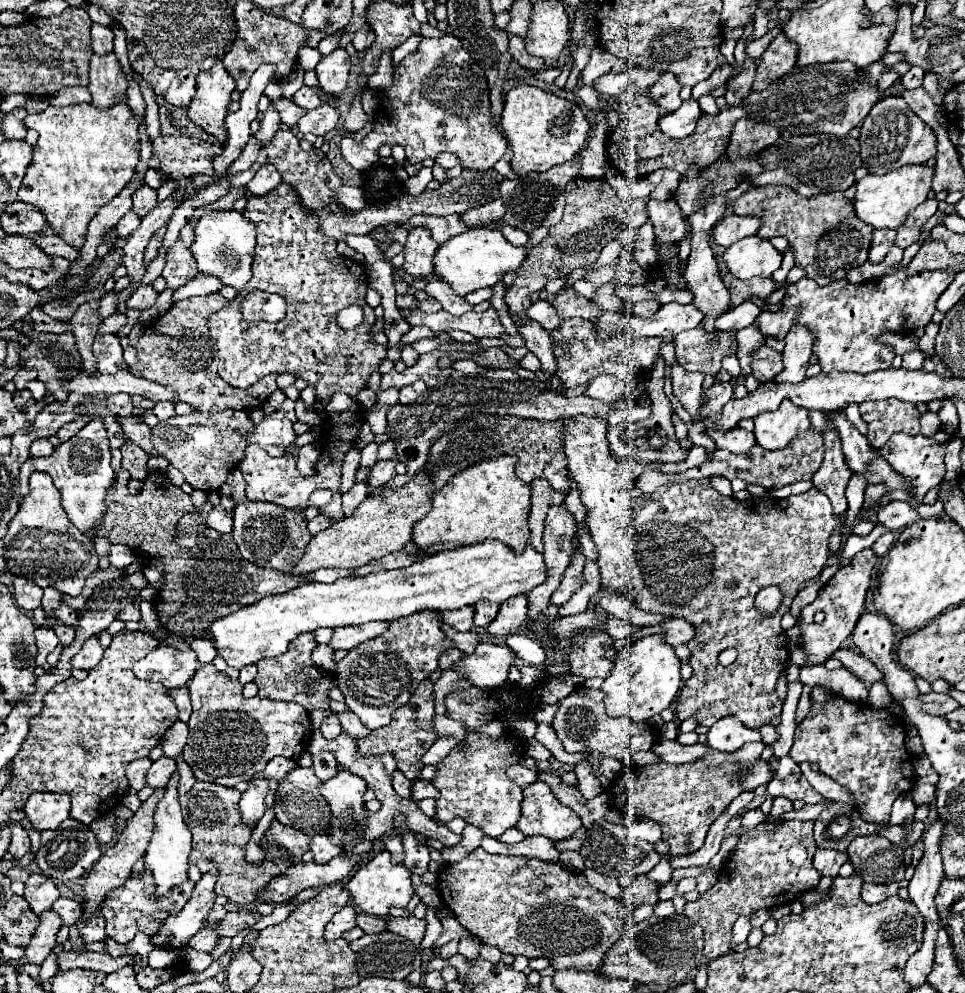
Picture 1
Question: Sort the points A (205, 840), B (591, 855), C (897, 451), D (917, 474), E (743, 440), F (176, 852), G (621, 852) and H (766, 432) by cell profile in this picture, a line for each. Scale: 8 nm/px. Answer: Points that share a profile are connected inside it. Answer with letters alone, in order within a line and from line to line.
A
B G
C D
E
F
H

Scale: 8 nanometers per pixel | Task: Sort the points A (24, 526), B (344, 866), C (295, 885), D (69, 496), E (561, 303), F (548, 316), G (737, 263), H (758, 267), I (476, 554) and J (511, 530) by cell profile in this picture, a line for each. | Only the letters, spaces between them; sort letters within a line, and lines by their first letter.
A
B C
D
E
F
G H
I
J

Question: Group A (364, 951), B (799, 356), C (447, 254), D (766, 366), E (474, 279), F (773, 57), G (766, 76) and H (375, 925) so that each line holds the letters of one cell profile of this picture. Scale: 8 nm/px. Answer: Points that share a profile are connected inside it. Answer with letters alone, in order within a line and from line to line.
A
B
C E
D
F G
H

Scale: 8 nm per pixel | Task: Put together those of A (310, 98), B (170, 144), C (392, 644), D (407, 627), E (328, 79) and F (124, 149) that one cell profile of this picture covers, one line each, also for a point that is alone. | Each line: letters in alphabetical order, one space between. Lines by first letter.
A
B
C D
E
F

